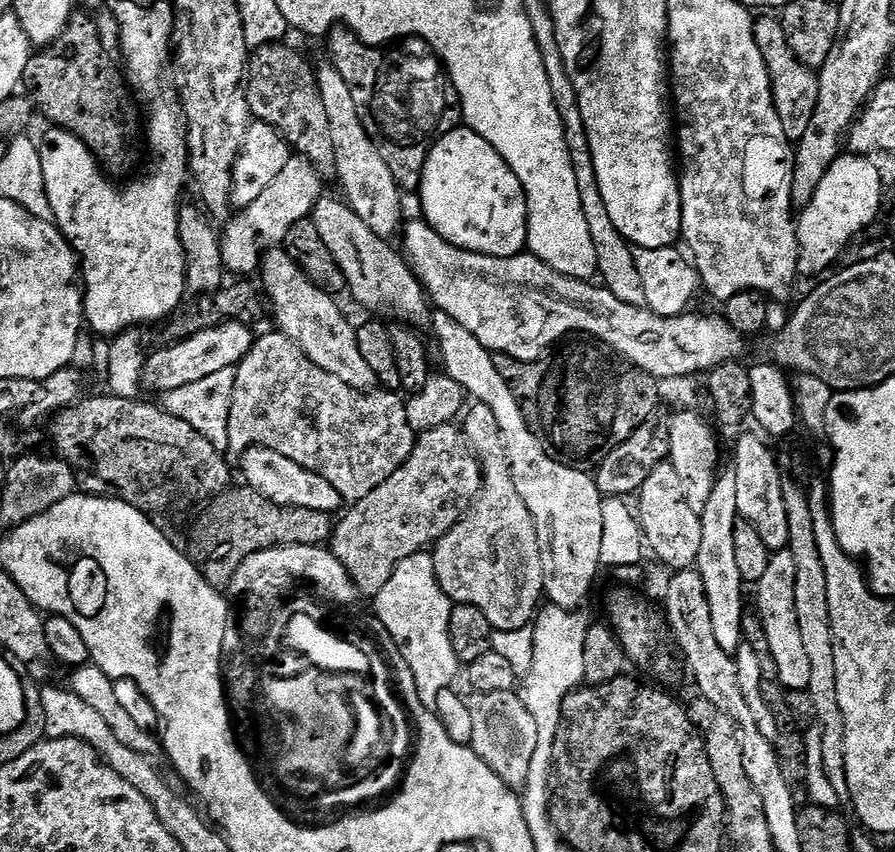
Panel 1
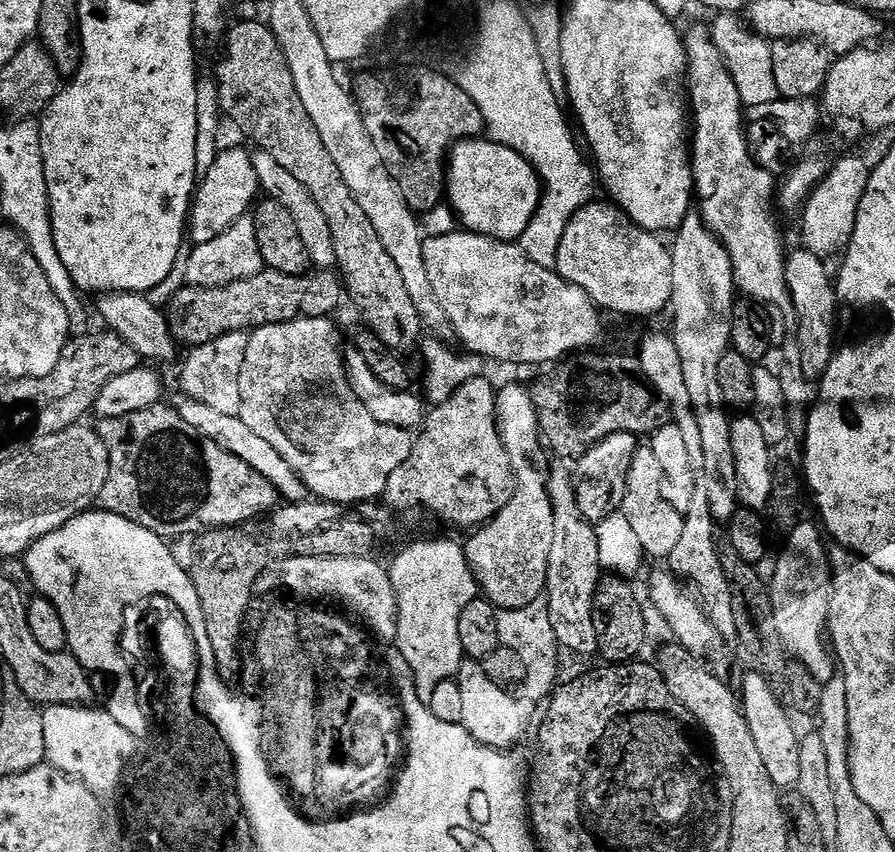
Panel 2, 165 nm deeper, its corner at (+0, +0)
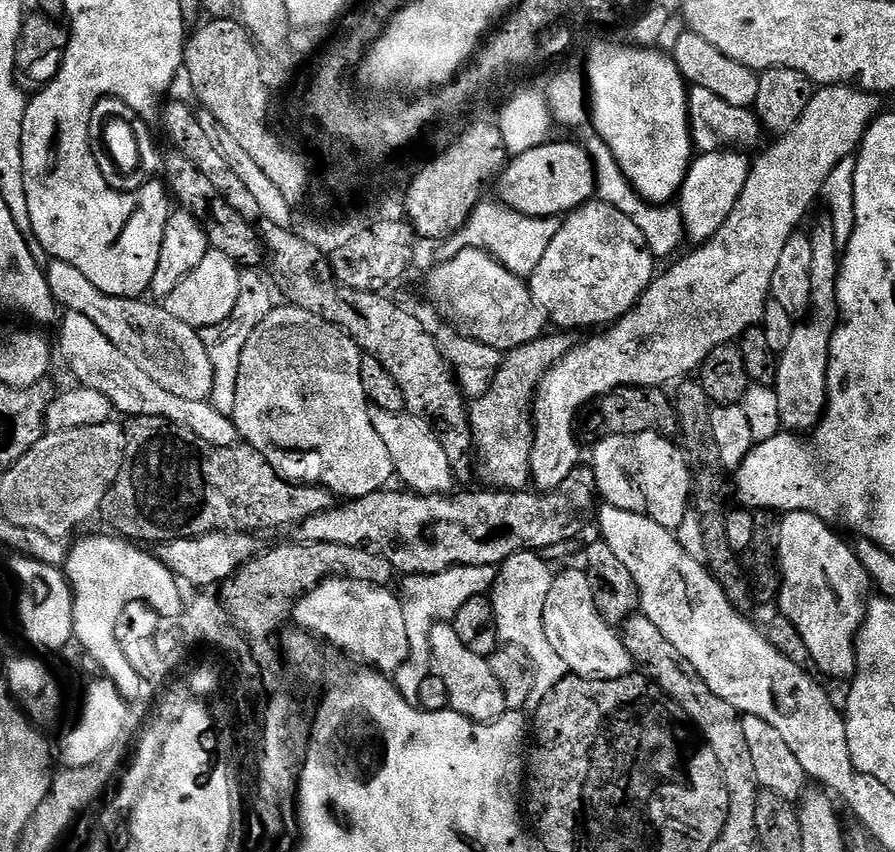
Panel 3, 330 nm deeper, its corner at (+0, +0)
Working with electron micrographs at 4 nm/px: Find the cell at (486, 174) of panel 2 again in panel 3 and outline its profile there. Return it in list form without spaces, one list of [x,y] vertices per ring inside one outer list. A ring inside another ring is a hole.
[[[545,142],[535,146],[525,147],[525,152],[520,152],[511,157],[508,163],[504,165],[502,171],[498,176],[498,184],[500,180],[500,196],[499,199],[511,208],[515,208],[517,212],[525,212],[528,216],[555,216],[559,217],[561,214],[572,212],[575,208],[581,208],[583,204],[587,204],[589,200],[597,195],[596,193],[596,172],[592,159],[588,154],[587,149],[583,143],[578,144],[552,144],[553,142]]]

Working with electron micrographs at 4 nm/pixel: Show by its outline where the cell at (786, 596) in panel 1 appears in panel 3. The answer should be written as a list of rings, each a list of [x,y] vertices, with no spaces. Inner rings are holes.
[[[790,512],[783,517],[784,520],[780,524],[780,560],[778,556],[778,601],[780,600],[780,607],[778,612],[790,619],[794,626],[798,628],[798,632],[802,634],[802,639],[806,641],[806,647],[817,663],[817,673],[833,676],[836,680],[847,681],[856,674],[856,635],[860,633],[860,627],[864,624],[864,613],[866,611],[866,599],[864,595],[870,589],[870,577],[868,571],[864,568],[864,563],[860,561],[857,549],[851,548],[838,533],[837,529],[833,527],[829,521],[815,515],[813,512]]]

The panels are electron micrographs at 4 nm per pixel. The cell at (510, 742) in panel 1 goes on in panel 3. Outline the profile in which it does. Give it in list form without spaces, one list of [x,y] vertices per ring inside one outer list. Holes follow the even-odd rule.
[[[448,622],[437,623],[430,633],[430,639],[435,667],[450,690],[451,707],[455,711],[477,722],[496,720],[509,711],[508,699],[494,674],[489,657],[479,656]]]

